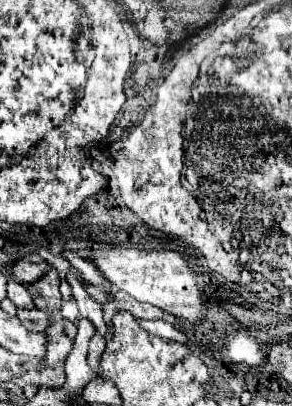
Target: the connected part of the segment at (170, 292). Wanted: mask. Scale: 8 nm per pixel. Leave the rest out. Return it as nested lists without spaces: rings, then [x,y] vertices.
[[[114,247],[98,255],[94,259],[94,265],[102,271],[106,281],[126,291],[136,301],[156,305],[162,311],[174,317],[184,317],[190,323],[196,323],[204,317],[206,307],[200,299],[200,289],[196,285],[196,279],[184,256],[176,251],[166,251],[166,249],[164,251],[138,251],[138,249]]]

